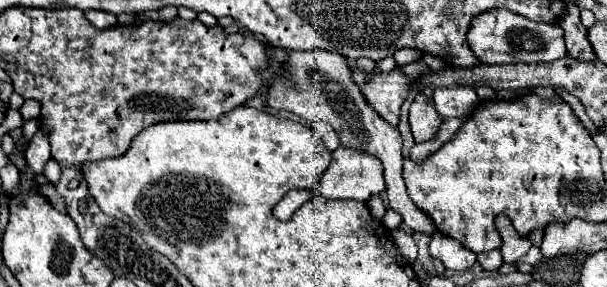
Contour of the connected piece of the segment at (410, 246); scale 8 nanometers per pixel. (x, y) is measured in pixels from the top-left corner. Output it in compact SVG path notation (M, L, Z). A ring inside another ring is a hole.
M393 230L393 242L397 242L397 248L401 250L401 254L409 262L415 262L415 258L417 258L417 244L413 242L413 238L405 230Z

